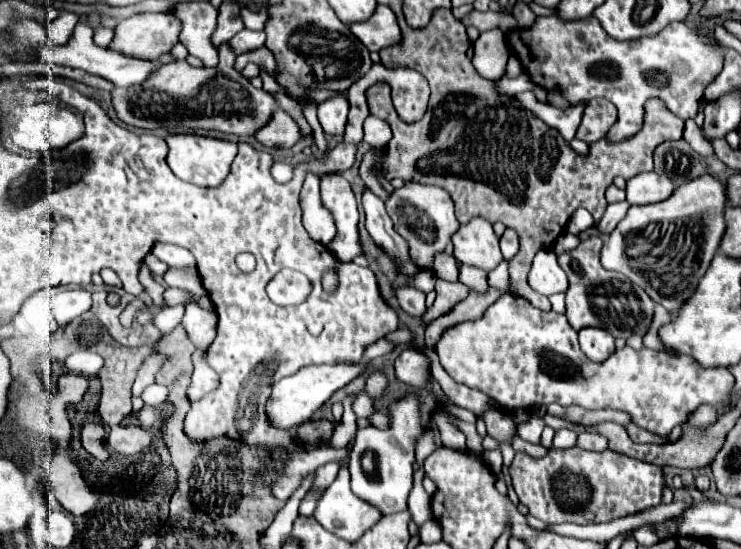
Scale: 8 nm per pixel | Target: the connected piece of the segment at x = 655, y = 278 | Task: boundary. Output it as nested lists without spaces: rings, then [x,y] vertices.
[[[701,175],[677,187],[665,201],[629,207],[625,219],[619,221],[615,231],[605,239],[601,263],[605,269],[623,273],[635,285],[643,287],[655,303],[673,315],[695,291],[697,281],[705,275],[719,247],[725,231],[725,207],[725,185],[711,175]]]

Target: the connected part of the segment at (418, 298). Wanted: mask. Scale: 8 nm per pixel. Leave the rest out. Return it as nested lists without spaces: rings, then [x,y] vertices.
[[[397,289],[399,305],[411,317],[421,317],[425,313],[425,293],[417,289]]]

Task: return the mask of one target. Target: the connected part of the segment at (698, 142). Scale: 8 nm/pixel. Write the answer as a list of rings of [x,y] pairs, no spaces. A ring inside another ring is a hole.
[[[687,119],[685,121],[685,131],[683,131],[683,139],[691,145],[691,149],[695,149],[697,153],[703,153],[703,155],[713,155],[715,151],[711,149],[711,143],[703,139],[703,133],[701,129],[695,125],[695,121]]]

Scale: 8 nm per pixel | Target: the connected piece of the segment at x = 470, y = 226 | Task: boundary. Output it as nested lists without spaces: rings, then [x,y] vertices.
[[[475,217],[467,225],[461,225],[453,235],[453,245],[453,257],[463,265],[491,271],[503,261],[499,237],[493,233],[491,223],[481,217]]]

